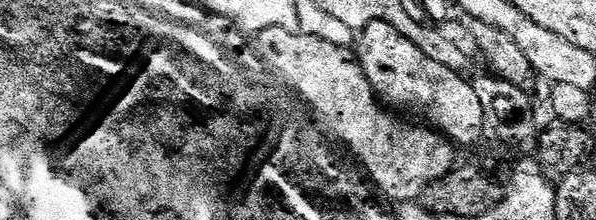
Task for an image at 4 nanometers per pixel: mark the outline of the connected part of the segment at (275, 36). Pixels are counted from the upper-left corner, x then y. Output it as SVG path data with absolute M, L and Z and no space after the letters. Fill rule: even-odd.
M281 28L265 29L256 33L257 50L255 56L263 62L269 60L285 77L292 88L297 88L307 102L313 103L313 108L321 112L322 118L327 121L329 128L337 132L337 136L345 136L353 148L357 148L357 156L369 164L369 172L377 176L378 184L389 195L401 199L416 199L424 188L432 186L436 180L441 180L449 171L454 171L458 163L458 149L452 140L441 135L436 128L426 126L421 122L408 124L400 120L400 115L394 114L388 107L383 106L371 82L367 82L367 74L363 74L361 64L356 58L352 47L335 46L335 42L323 42L323 38L315 38L303 34L300 30L291 31Z

